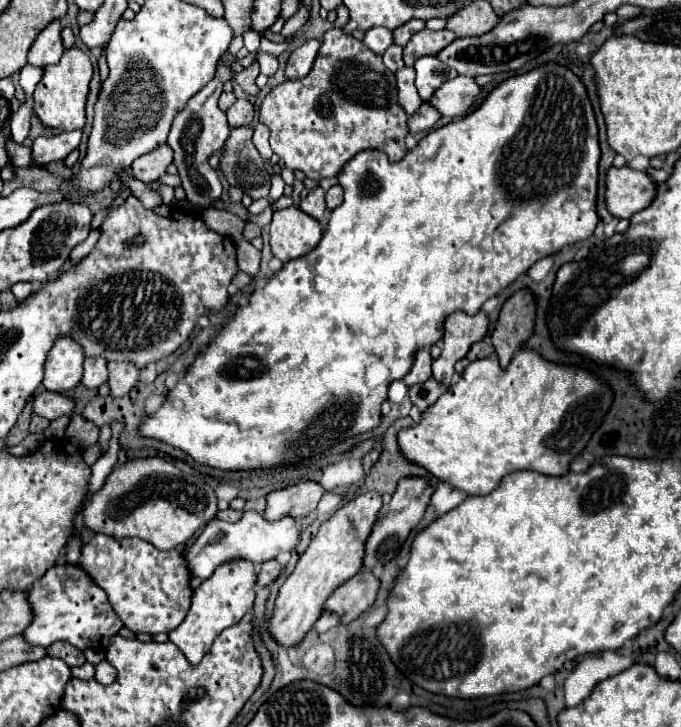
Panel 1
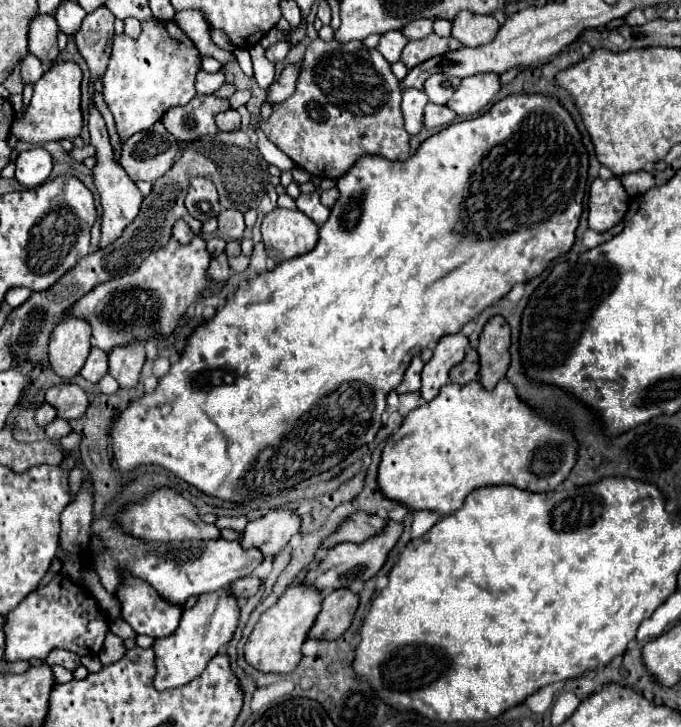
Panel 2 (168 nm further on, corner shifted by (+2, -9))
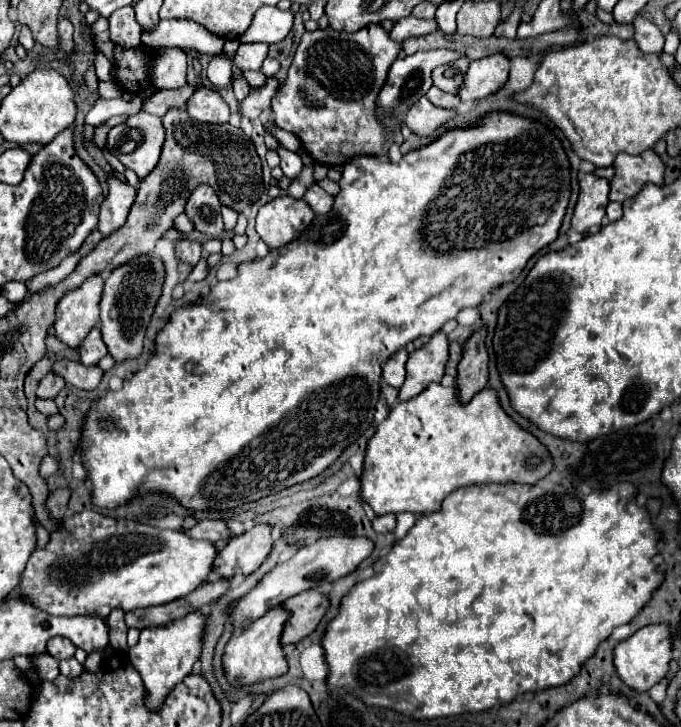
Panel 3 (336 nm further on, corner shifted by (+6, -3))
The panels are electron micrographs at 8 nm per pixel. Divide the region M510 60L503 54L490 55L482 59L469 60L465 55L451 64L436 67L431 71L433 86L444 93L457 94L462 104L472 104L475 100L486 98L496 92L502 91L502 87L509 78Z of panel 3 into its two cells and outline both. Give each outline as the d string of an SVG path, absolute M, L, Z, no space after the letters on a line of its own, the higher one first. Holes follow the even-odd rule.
M503 54L469 60L464 82L457 93L462 104L466 104L466 101L472 104L475 100L502 91L509 78L509 66L510 60Z
M463 55L461 59L451 64L436 67L431 71L433 86L444 93L457 94L464 82L464 74L468 70L468 64L469 58Z

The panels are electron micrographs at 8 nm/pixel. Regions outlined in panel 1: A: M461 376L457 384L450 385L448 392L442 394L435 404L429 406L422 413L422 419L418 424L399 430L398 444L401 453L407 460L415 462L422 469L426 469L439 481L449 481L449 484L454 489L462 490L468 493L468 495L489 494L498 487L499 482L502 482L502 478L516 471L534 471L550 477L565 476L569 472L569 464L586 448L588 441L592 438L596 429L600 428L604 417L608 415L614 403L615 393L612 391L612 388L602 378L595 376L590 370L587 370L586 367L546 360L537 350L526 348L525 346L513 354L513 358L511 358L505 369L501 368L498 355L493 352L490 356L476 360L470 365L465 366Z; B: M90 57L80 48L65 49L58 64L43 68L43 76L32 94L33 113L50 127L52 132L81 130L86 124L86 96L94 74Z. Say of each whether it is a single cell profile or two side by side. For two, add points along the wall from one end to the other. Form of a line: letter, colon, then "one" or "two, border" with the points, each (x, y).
A: one
B: one

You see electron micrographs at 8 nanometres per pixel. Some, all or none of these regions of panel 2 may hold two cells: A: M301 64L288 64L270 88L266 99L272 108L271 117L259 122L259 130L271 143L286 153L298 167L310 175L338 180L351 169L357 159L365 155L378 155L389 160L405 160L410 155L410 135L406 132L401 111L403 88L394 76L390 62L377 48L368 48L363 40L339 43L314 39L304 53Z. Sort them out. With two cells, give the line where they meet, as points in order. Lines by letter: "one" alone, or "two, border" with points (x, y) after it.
A: two, border (299, 66), (293, 92), (283, 100), (271, 105)

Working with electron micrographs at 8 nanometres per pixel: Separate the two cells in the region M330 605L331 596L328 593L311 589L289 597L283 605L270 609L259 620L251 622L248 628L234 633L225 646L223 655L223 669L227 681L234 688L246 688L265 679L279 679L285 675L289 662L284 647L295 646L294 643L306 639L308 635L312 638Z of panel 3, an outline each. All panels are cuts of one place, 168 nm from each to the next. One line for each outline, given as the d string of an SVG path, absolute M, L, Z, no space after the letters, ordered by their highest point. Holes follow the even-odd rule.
M318 589L289 597L282 605L291 614L282 632L283 646L295 646L294 643L306 639L308 635L312 638L330 605L331 596Z
M279 605L264 613L259 620L251 622L248 628L233 634L225 646L223 669L227 681L234 688L246 688L265 679L279 679L288 672L289 662L281 639L290 616L290 611Z

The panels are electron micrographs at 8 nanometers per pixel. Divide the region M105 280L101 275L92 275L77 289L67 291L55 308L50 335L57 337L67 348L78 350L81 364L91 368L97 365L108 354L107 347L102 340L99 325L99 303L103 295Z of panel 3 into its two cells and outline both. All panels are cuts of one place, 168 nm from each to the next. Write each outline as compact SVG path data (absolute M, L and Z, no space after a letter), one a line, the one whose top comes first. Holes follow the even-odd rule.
M92 275L77 289L67 291L55 308L50 335L67 348L77 350L90 330L99 325L99 303L105 280Z
M95 326L90 330L90 333L88 333L88 336L86 336L84 342L82 342L82 345L77 350L80 355L79 362L88 368L97 365L108 354L99 326Z

